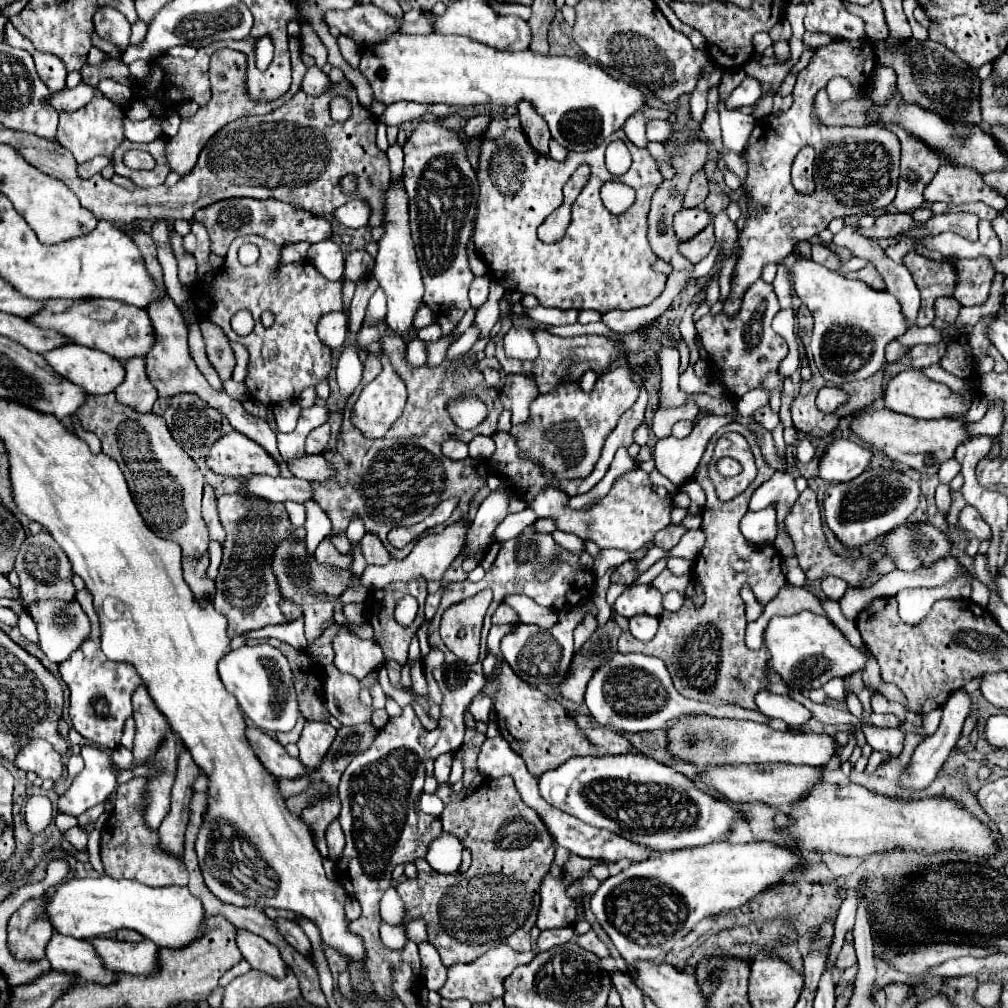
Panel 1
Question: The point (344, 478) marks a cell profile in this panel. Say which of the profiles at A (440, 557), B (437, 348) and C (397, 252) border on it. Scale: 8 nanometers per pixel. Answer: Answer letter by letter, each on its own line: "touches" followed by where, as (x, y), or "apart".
A: touches (447, 526)
B: touches (435, 365)
C: touches (400, 337)

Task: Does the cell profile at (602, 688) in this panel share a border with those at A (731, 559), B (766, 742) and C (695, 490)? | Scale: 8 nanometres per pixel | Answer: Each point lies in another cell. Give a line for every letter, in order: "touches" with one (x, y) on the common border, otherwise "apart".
A: touches (677, 689)
B: touches (719, 717)
C: apart

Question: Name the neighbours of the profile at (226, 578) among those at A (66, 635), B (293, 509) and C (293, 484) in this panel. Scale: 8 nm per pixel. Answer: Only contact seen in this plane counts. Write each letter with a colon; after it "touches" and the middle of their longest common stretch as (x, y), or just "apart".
A: apart
B: touches (288, 516)
C: touches (269, 500)

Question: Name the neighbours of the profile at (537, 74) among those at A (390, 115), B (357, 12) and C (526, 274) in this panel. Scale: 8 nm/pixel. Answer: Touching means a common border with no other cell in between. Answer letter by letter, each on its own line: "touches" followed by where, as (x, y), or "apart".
A: touches (410, 100)
B: touches (382, 42)
C: touches (588, 150)

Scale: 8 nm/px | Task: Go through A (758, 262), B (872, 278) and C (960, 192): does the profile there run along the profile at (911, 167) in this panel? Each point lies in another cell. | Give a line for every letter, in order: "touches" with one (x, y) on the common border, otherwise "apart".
A: touches (898, 180)
B: apart
C: touches (929, 183)

